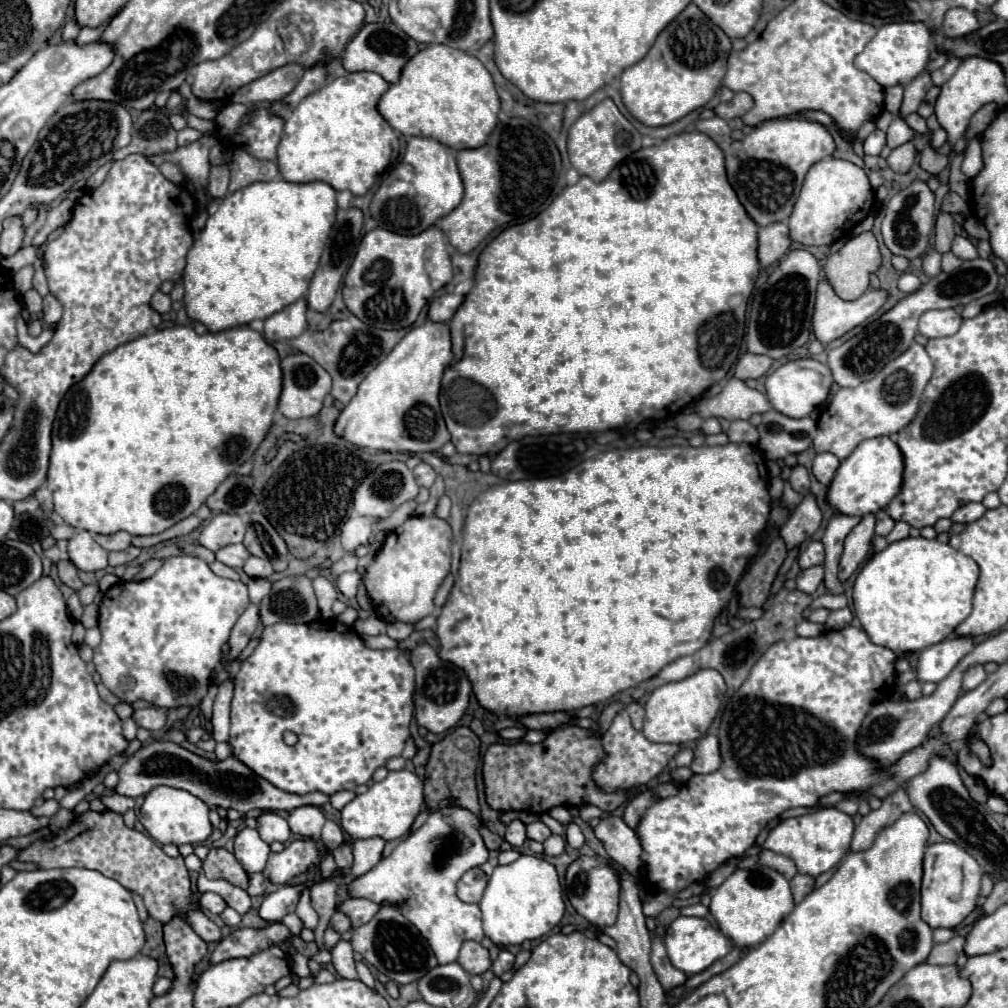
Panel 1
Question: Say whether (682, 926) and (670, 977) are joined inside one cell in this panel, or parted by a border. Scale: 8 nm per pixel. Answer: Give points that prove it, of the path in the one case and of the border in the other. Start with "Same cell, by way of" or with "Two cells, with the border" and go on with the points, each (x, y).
Two cells, with the border (664, 937), (667, 955), (669, 956), (671, 963), (677, 969), (679, 969), (679, 971), (683, 971), (683, 973), (686, 973), (688, 976)

